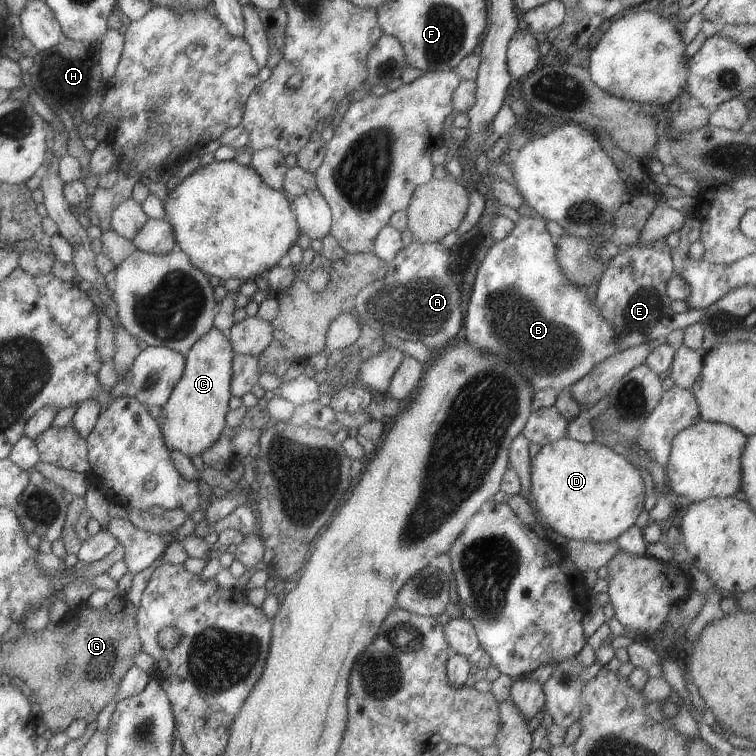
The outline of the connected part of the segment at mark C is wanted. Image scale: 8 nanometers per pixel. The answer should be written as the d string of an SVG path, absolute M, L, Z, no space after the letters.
M215 326L197 338L184 355L182 376L155 419L168 450L177 450L191 459L196 454L201 455L219 438L225 428L224 418L228 412L233 356L231 342Z

